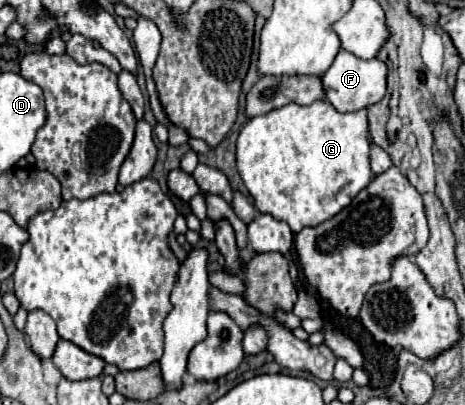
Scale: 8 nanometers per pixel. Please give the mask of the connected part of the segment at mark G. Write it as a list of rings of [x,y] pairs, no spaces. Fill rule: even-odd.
[[[319,100],[311,106],[287,104],[271,110],[269,114],[255,116],[239,132],[237,168],[259,212],[287,222],[293,234],[307,226],[319,226],[347,208],[375,176],[369,168],[367,110],[341,114],[327,100]]]

